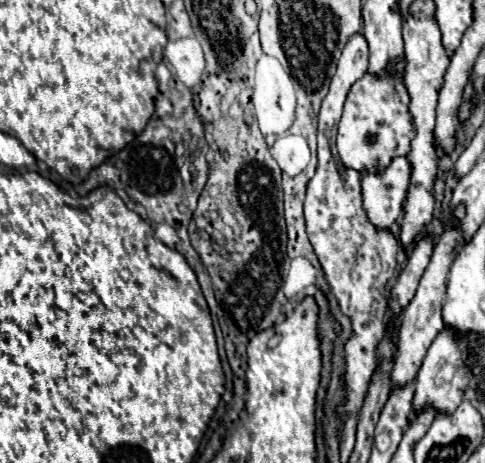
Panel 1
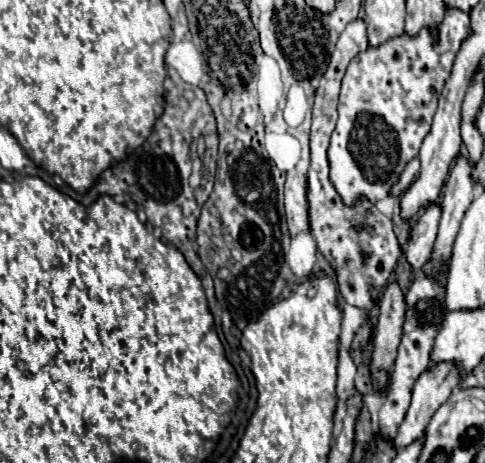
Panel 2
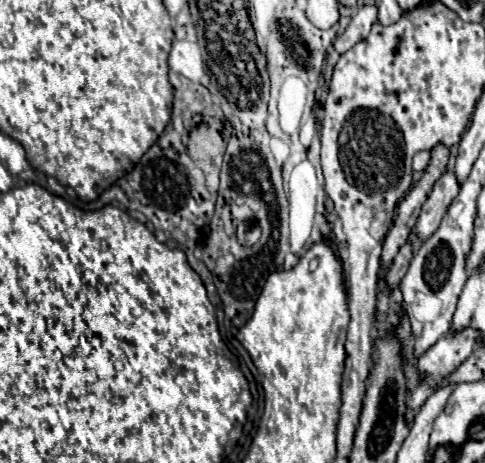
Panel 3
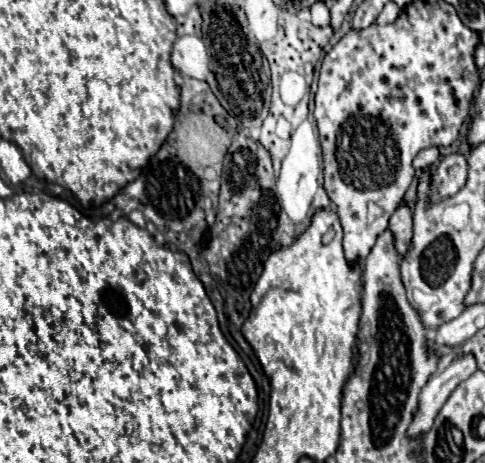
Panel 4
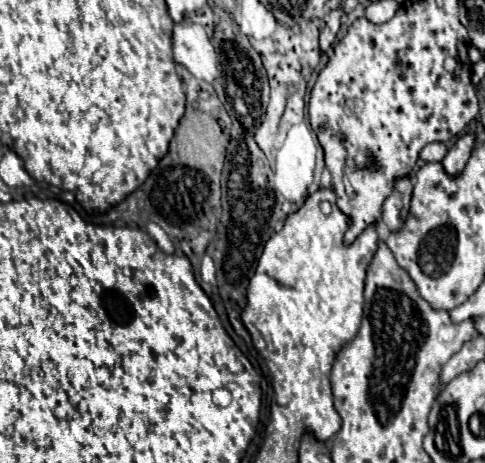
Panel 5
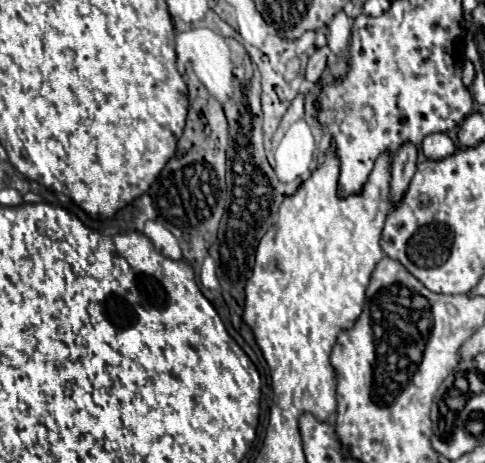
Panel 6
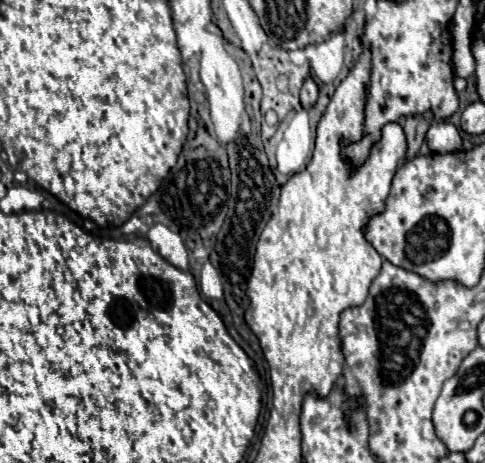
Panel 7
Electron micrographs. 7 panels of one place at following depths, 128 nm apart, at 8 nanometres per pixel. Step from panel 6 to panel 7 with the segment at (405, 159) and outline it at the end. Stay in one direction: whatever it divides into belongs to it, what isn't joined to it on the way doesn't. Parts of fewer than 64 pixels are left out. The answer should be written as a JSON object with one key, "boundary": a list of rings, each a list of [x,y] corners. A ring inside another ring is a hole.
{"boundary":[[[430,114],[416,116],[416,118],[414,116],[412,118],[406,118],[406,122],[404,122],[404,134],[406,134],[406,142],[408,142],[408,152],[406,152],[406,158],[408,160],[418,154],[418,150],[420,150],[420,146],[424,142],[426,130],[432,124],[430,118],[432,118]]]}

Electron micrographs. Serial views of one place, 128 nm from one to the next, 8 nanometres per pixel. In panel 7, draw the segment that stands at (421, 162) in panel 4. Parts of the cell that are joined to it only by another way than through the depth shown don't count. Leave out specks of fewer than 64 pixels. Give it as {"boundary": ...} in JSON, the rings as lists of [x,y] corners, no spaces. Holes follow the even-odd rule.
{"boundary":[[[434,122],[428,128],[426,140],[428,140],[430,152],[436,152],[436,154],[458,152],[462,148],[462,136],[458,128],[450,122]]]}

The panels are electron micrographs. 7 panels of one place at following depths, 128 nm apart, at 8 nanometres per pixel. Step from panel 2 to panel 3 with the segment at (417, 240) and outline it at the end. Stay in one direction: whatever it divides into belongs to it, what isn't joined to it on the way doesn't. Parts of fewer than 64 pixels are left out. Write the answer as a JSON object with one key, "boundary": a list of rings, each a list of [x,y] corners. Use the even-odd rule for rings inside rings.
{"boundary":[[[446,170],[442,178],[434,184],[428,200],[422,206],[422,214],[416,222],[416,236],[420,238],[420,242],[428,240],[428,236],[436,232],[440,220],[444,218],[444,212],[448,212],[448,204],[458,196],[458,192],[460,192],[460,184],[456,182],[454,172]]]}

